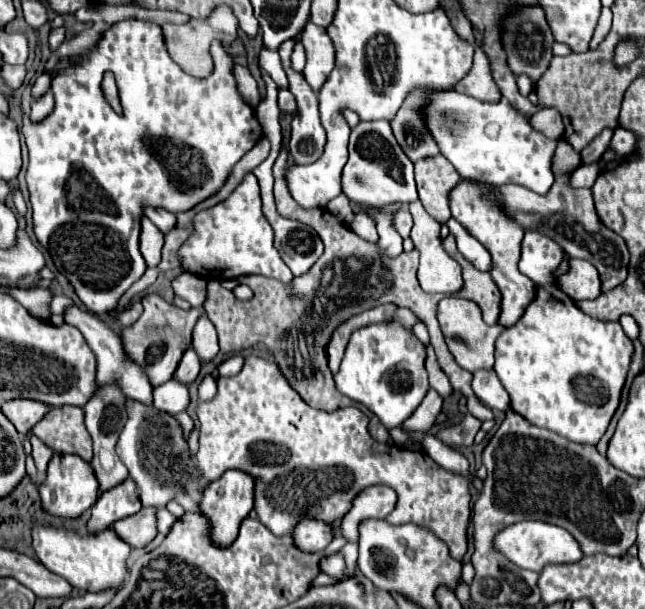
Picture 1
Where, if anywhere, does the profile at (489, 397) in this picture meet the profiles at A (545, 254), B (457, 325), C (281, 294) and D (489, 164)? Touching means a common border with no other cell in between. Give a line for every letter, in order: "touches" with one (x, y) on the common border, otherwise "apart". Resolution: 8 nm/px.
A: touches (503, 386)
B: touches (482, 368)
C: touches (477, 397)
D: apart

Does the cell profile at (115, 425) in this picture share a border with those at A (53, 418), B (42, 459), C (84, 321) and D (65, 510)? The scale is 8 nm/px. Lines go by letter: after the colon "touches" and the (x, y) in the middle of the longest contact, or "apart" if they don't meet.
A: touches (88, 433)
B: apart
C: touches (116, 385)
D: touches (94, 477)

